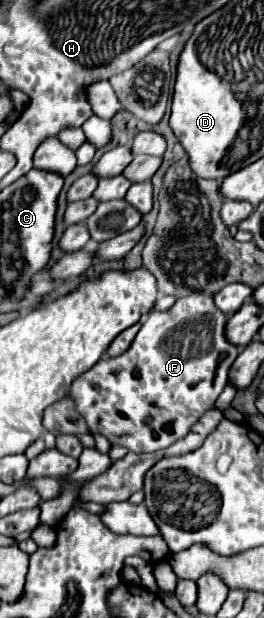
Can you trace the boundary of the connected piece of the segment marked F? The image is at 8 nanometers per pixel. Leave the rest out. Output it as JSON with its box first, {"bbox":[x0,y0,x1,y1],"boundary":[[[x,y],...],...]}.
{"bbox":[67,294,239,454],"boundary":[[[209,294],[179,298],[173,308],[165,312],[153,310],[125,354],[101,358],[73,380],[67,396],[77,402],[77,410],[81,410],[89,426],[89,434],[101,434],[111,446],[123,446],[135,454],[157,452],[185,438],[197,418],[201,418],[207,408],[213,408],[215,398],[227,386],[227,372],[239,354],[239,348],[229,344],[223,336],[225,320],[227,316],[215,308],[213,296]]]}

